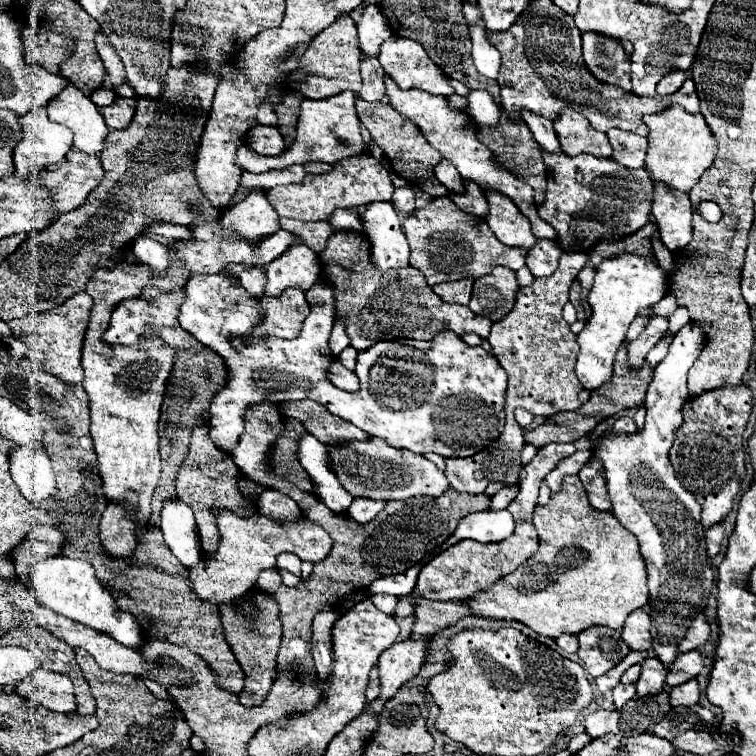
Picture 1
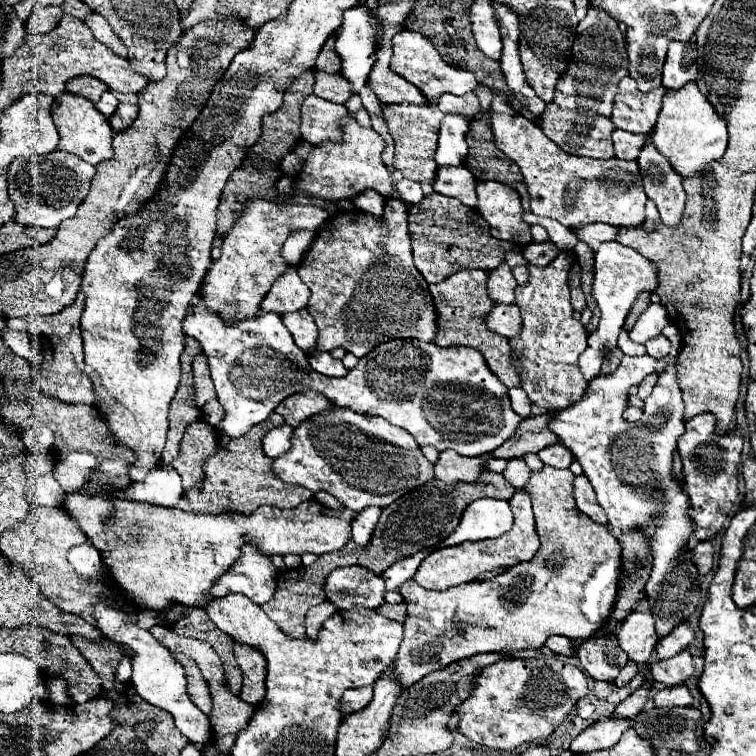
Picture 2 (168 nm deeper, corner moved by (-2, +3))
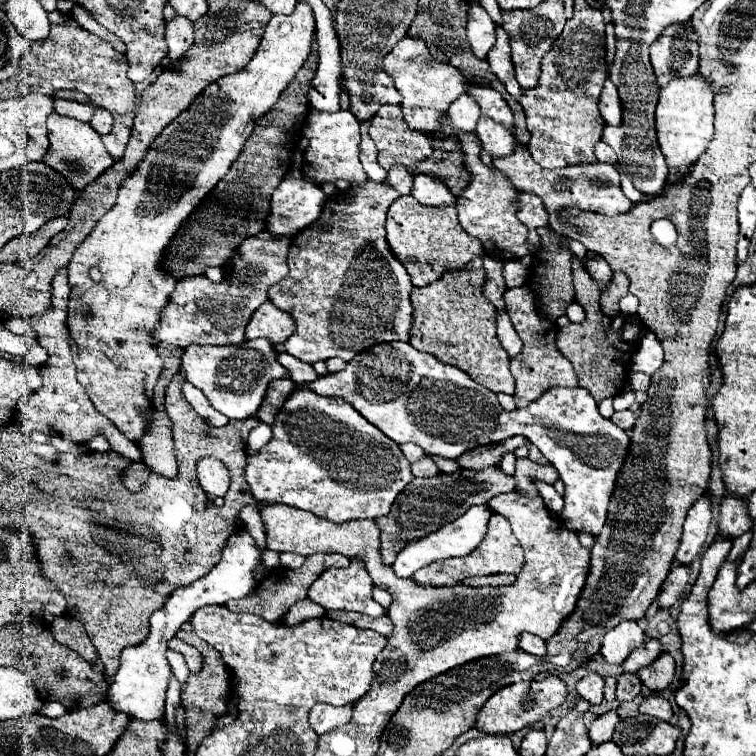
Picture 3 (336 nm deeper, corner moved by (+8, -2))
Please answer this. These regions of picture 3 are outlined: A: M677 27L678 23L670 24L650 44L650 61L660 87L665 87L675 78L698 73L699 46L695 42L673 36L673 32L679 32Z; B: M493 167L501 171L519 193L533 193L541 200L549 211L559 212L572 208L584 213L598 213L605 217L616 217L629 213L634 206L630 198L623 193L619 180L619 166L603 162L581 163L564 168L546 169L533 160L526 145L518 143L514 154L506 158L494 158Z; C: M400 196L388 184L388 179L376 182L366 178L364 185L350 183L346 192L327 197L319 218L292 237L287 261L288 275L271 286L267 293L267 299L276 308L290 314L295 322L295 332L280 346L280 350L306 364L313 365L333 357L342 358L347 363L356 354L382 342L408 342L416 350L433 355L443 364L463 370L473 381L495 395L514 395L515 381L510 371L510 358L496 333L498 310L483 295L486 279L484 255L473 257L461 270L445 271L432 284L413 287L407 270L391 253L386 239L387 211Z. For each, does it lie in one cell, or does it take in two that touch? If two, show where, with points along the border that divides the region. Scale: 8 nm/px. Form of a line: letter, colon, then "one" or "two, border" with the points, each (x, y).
A: one
B: one
C: two, border (413, 287), (409, 294), (412, 312), (408, 342)

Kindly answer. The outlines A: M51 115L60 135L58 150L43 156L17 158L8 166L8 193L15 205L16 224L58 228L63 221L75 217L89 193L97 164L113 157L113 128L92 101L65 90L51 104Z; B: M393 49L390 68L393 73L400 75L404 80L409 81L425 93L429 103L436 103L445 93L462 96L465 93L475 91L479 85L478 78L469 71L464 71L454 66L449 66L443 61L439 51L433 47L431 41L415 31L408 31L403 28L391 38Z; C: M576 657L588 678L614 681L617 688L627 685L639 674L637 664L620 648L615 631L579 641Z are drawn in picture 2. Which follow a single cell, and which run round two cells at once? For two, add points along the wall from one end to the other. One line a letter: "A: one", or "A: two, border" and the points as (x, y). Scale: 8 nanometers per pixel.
A: two, border (58, 150), (72, 152), (95, 166)
B: one
C: two, border (629, 661), (620, 669), (614, 680)

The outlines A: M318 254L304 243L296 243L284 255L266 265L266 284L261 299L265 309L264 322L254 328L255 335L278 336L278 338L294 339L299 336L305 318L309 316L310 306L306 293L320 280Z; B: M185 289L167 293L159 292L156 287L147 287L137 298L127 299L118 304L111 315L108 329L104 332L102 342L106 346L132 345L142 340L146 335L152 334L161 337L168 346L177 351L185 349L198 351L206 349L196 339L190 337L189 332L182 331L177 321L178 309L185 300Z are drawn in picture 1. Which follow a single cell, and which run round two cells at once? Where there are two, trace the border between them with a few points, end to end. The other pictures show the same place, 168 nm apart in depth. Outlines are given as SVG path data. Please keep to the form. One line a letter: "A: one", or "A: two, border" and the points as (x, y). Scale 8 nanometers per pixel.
A: two, border (305, 293), (295, 287), (287, 287), (279, 296), (274, 298), (264, 295)
B: one

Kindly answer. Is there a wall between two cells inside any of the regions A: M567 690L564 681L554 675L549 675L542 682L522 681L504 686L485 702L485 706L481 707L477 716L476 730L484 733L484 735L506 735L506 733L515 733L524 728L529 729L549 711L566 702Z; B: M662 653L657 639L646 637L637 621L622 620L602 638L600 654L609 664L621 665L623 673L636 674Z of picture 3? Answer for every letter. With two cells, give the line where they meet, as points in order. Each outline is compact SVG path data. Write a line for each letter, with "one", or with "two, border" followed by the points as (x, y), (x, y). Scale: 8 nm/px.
A: one
B: two, border (646, 637), (644, 642), (621, 664)

